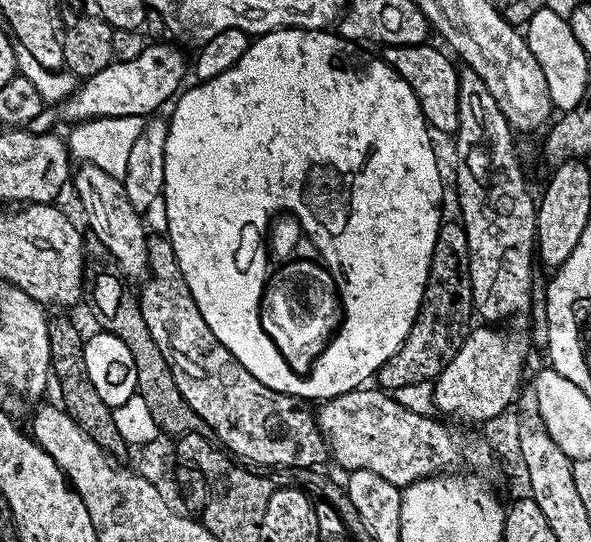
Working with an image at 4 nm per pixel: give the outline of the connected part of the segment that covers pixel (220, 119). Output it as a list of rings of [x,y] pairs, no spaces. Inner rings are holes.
[[[283,27],[280,31],[268,31],[265,35],[253,38],[249,42],[246,53],[226,73],[213,79],[197,82],[188,92],[175,100],[176,108],[168,119],[168,136],[166,137],[166,177],[164,178],[164,215],[168,218],[166,234],[174,245],[174,257],[178,257],[178,265],[182,269],[182,277],[186,277],[186,285],[190,285],[190,293],[202,309],[202,317],[206,325],[210,325],[210,333],[230,349],[230,353],[249,373],[258,377],[262,385],[274,389],[278,393],[292,395],[295,399],[305,401],[327,401],[342,393],[350,393],[369,382],[381,367],[406,341],[406,333],[410,333],[412,322],[420,312],[420,302],[424,300],[424,290],[428,284],[428,270],[434,253],[434,241],[438,237],[438,229],[442,222],[440,202],[444,199],[444,183],[440,180],[440,163],[436,160],[436,151],[432,148],[433,136],[422,109],[418,105],[418,97],[414,97],[414,89],[402,81],[402,77],[383,58],[367,55],[355,42],[349,42],[328,29],[318,31],[301,31],[299,27]],[[308,234],[314,251],[324,251],[324,259],[332,263],[338,277],[338,298],[344,302],[344,311],[348,314],[348,331],[337,330],[332,342],[328,344],[326,353],[318,360],[324,371],[313,370],[304,379],[296,379],[284,363],[280,363],[280,355],[270,353],[268,339],[261,335],[257,324],[257,301],[264,292],[264,243],[260,239],[302,239]]]

